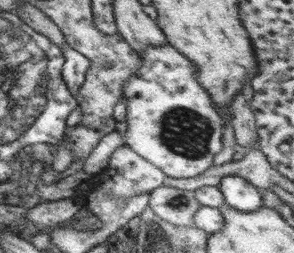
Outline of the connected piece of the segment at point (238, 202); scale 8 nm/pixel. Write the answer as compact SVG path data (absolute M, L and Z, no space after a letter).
M223 176L217 185L223 193L226 204L235 210L255 212L264 206L262 193L240 176Z

